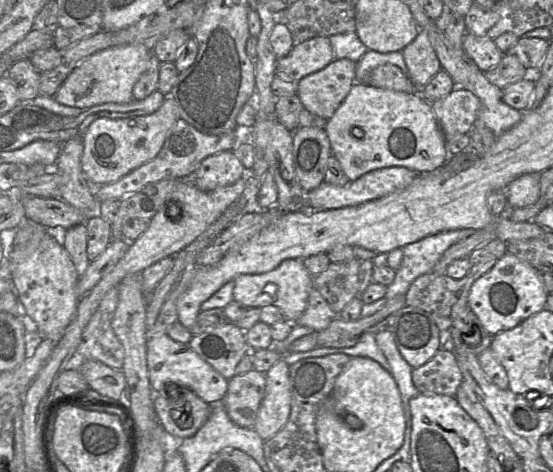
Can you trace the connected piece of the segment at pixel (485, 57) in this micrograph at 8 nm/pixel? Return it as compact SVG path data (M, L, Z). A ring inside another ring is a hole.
M469 32L464 36L463 49L467 57L483 72L497 66L504 55L493 39L478 37Z

